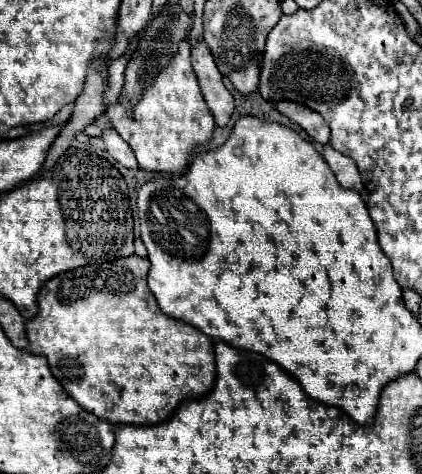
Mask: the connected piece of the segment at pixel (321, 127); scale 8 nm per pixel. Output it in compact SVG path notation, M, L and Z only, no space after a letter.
M289 101L277 103L277 111L283 113L285 117L289 117L293 123L297 123L313 141L327 145L327 141L329 141L329 127L327 127L325 119L319 113L307 109L305 105L289 103Z

